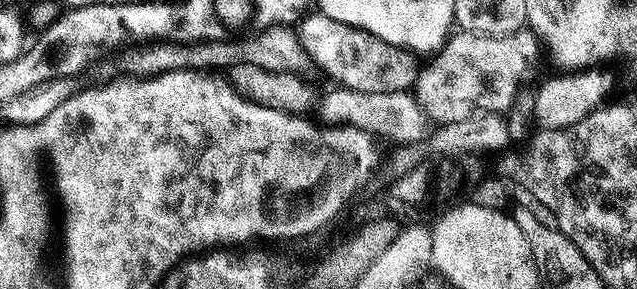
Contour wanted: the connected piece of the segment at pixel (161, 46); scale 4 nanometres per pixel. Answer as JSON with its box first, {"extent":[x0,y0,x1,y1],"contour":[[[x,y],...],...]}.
{"extent":[121,25,315,76],"contour":[[[289,25],[269,27],[266,31],[259,31],[242,38],[240,42],[229,39],[215,39],[190,44],[178,44],[170,41],[155,41],[148,49],[131,49],[121,59],[121,63],[128,74],[148,73],[161,74],[164,71],[184,69],[206,69],[205,67],[222,67],[228,69],[237,63],[259,65],[268,71],[286,71],[292,75],[304,76],[305,71],[314,70],[315,64],[301,44],[302,36],[293,32]]]}

